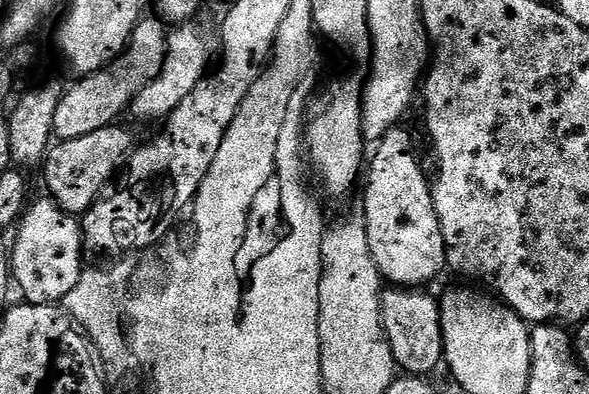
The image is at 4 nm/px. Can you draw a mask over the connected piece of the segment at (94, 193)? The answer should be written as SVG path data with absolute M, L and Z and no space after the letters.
M114 124L108 130L79 136L75 140L58 141L50 145L43 163L45 186L49 189L46 190L48 197L59 203L68 214L84 215L110 185L111 179L118 173L119 167L134 146L135 141L133 142L132 136L121 127L121 124Z

